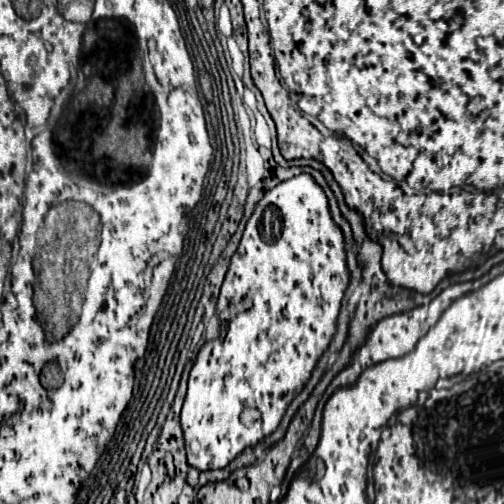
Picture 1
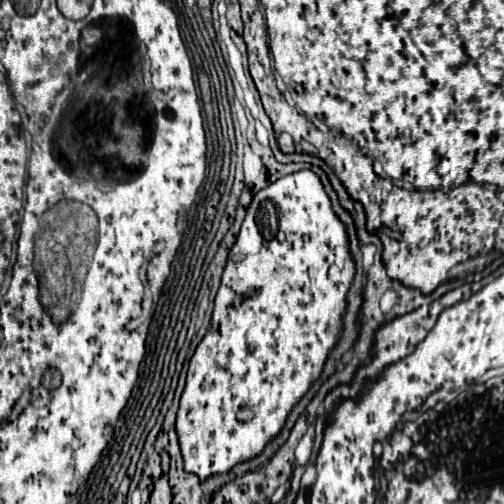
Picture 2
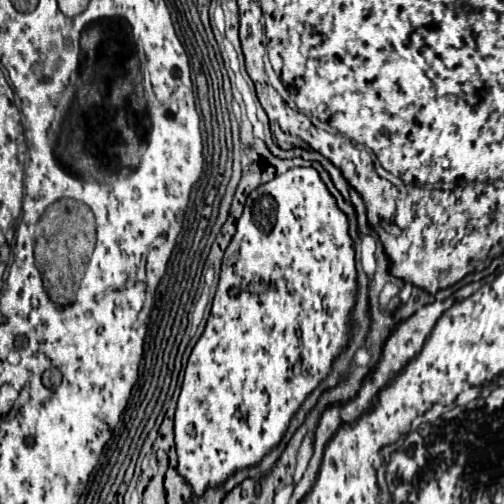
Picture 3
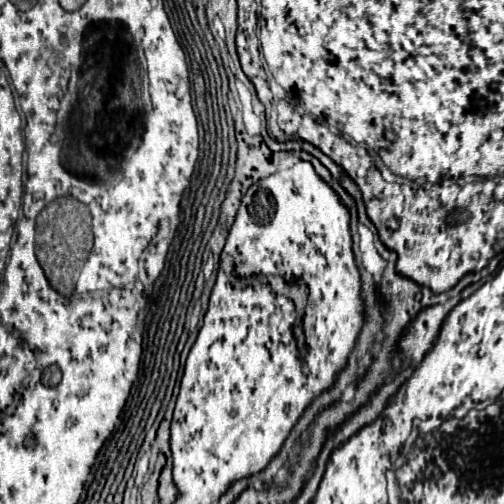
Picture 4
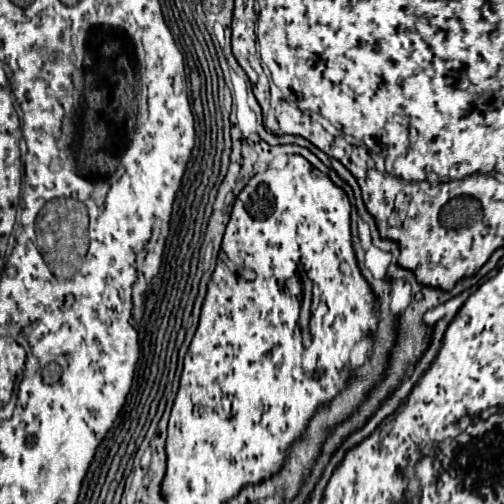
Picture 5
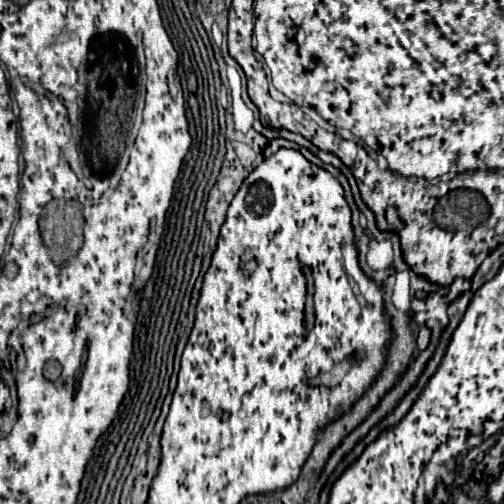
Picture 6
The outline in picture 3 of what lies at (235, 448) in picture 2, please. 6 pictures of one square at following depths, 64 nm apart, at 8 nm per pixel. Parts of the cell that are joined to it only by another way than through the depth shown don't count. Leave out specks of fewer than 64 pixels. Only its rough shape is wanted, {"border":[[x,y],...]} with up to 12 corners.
{"border":[[312,166],[248,194],[174,414],[200,498],[280,444],[352,336]]}

